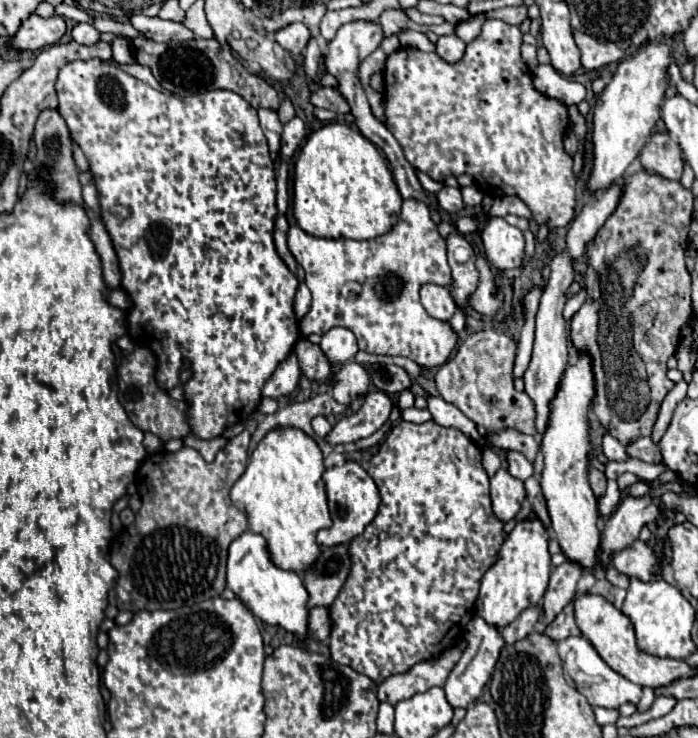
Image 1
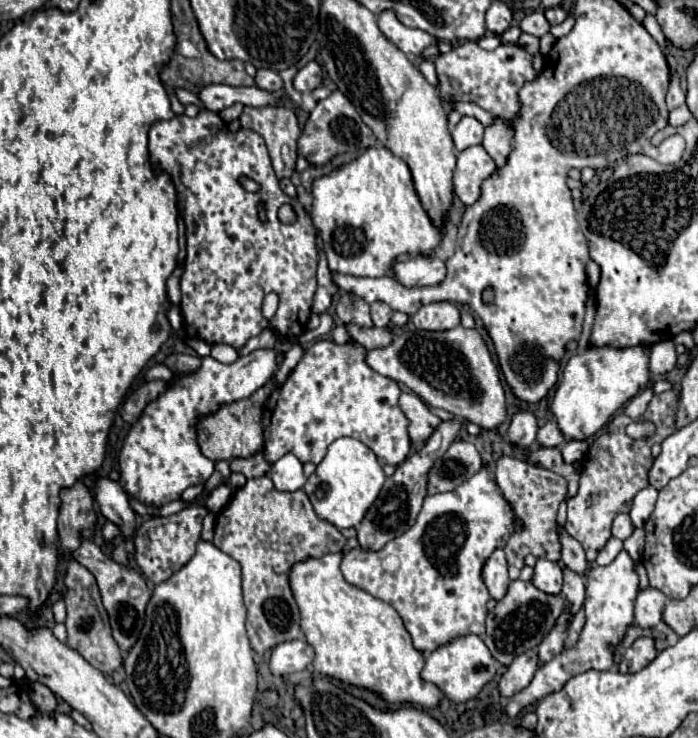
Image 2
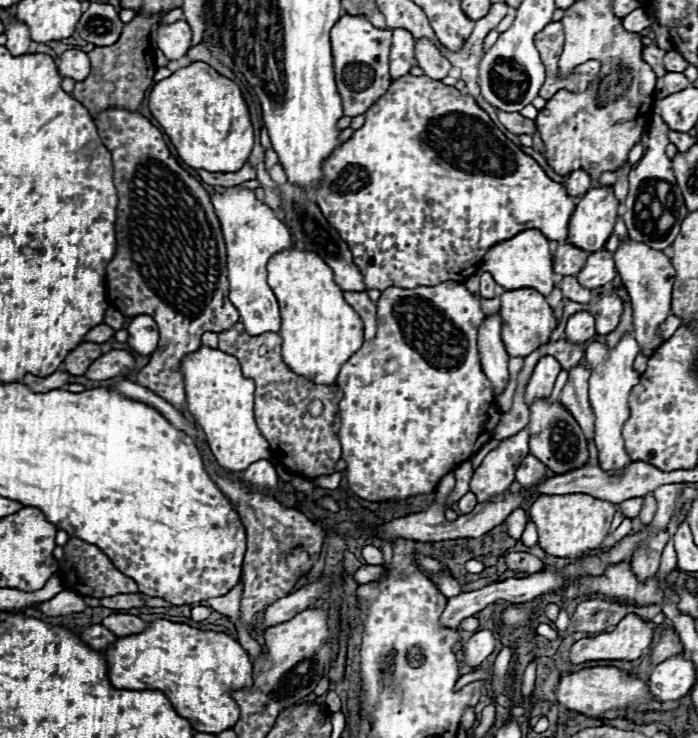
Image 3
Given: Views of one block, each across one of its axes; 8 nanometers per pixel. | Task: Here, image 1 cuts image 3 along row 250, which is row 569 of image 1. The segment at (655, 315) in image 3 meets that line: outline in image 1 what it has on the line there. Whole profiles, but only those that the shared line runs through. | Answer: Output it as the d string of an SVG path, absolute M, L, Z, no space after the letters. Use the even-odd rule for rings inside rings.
M636 540L630 548L616 552L612 564L628 578L638 578L642 582L654 582L660 578L654 576L654 550L640 540Z

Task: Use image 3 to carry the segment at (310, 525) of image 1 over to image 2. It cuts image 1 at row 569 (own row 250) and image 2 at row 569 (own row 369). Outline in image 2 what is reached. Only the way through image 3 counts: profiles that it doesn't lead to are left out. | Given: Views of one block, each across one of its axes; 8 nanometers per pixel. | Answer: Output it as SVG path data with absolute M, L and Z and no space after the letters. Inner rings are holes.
M350 538L342 552L306 558L290 570L290 588L302 614L300 628L306 642L314 648L312 666L322 676L380 692L390 704L410 702L434 708L440 700L440 690L434 684L422 682L420 672L424 668L424 656L412 646L398 612L366 590L346 582L340 572L344 554L356 546L356 538Z

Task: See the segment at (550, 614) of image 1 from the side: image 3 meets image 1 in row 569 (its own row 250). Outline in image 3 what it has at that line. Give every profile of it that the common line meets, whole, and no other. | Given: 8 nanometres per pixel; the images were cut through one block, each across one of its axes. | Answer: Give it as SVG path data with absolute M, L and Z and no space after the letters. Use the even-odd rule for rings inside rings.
M572 244L558 246L554 252L554 272L560 276L576 276L584 264L588 254Z

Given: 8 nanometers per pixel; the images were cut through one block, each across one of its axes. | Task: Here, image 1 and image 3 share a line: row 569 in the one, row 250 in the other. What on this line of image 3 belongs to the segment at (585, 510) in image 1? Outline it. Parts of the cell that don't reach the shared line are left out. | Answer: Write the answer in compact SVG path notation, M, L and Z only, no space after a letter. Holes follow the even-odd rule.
M590 188L576 204L568 224L568 244L598 252L612 234L618 200L612 188Z

